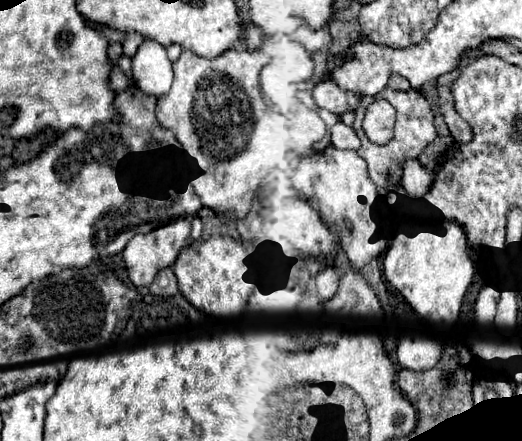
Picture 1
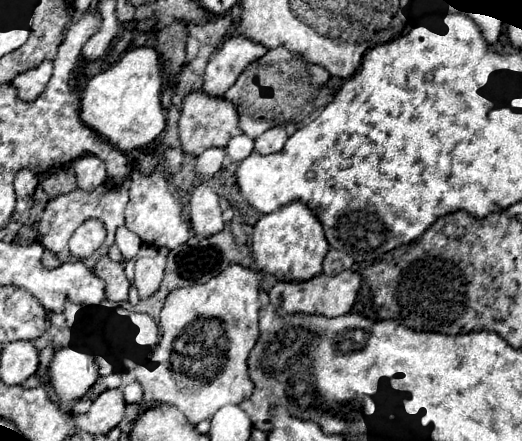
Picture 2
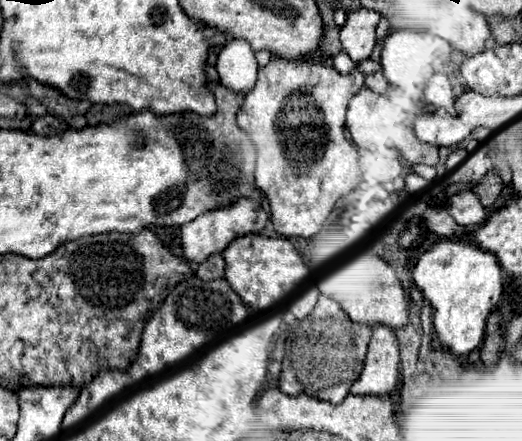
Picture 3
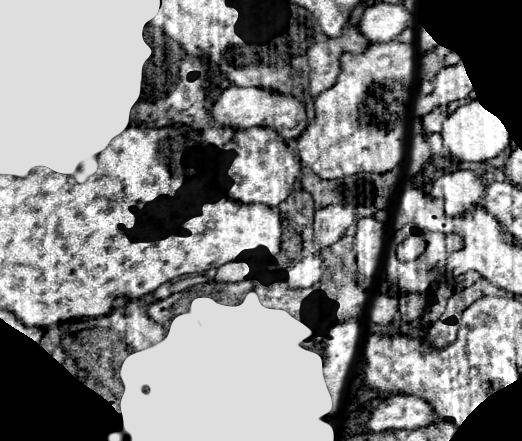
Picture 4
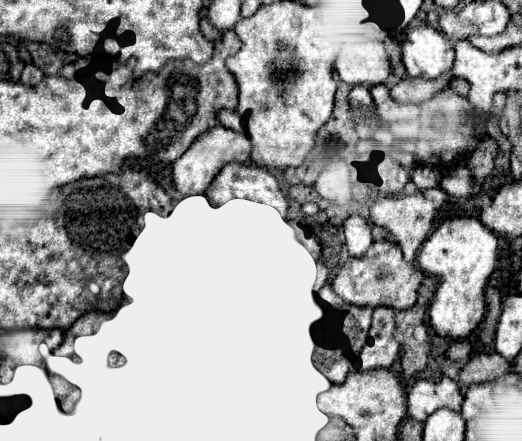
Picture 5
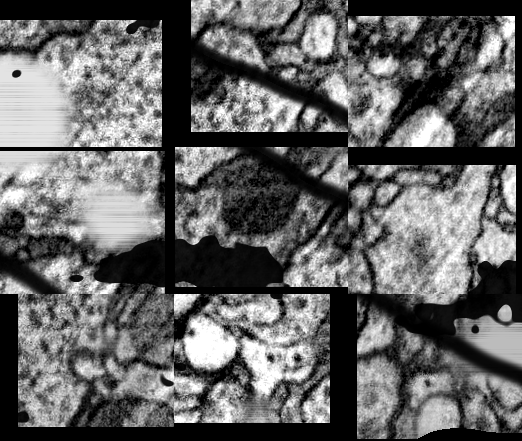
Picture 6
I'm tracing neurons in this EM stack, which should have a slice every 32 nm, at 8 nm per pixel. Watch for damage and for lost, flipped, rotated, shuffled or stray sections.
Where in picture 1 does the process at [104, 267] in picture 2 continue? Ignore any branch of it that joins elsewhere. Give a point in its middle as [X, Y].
[329, 95]

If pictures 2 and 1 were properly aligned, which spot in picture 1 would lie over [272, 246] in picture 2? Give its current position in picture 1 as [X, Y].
[227, 261]

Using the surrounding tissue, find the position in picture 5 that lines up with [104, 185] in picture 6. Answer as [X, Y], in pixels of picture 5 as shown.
[147, 9]

